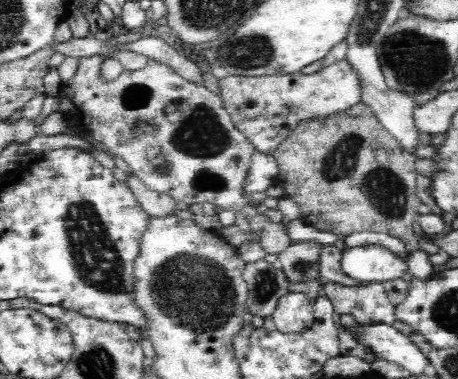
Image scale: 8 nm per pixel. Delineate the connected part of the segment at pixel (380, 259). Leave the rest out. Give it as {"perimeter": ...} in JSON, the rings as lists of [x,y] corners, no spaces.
{"perimeter":[[[380,244],[354,246],[342,251],[342,272],[358,282],[386,282],[408,272],[406,257],[400,257]]]}

